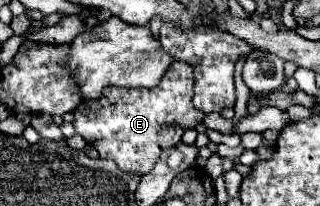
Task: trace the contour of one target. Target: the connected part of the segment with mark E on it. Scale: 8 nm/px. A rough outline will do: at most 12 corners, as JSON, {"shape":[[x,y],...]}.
{"shape":[[192,66],[74,110],[100,158],[144,176],[204,114]]}

